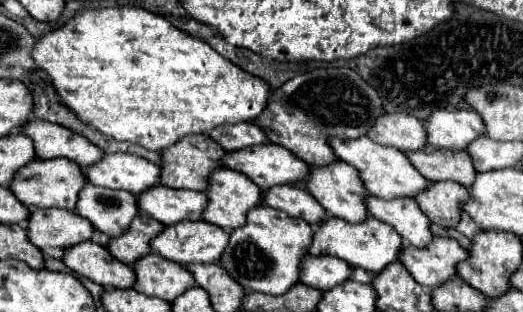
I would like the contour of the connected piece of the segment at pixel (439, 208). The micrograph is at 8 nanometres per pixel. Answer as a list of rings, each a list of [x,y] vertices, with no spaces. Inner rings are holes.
[[[432,183],[432,191],[416,195],[416,201],[432,223],[446,229],[456,229],[460,223],[462,205],[468,201],[468,197],[470,191],[458,183]]]

